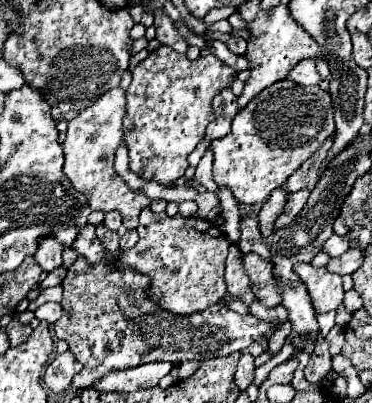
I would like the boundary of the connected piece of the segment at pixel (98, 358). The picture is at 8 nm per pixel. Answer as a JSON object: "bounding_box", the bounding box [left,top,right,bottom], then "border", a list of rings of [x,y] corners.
{"bounding_box":[54,255,278,387],"border":[[[81,255],[68,269],[62,281],[62,317],[54,323],[54,331],[58,339],[68,341],[76,361],[84,365],[82,371],[74,375],[74,387],[92,387],[96,379],[102,379],[112,369],[124,371],[152,361],[180,363],[224,357],[256,341],[270,341],[278,331],[276,325],[250,315],[238,315],[218,303],[188,317],[170,315],[148,299],[148,283],[148,277],[124,279],[120,271],[112,271],[112,267],[104,267],[104,263],[90,265]]]}

